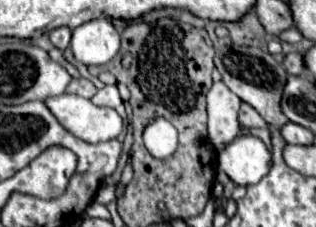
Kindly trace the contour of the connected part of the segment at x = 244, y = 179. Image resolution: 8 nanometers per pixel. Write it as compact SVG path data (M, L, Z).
M238 135L218 153L218 169L222 169L236 185L254 185L270 169L270 151L262 139Z

